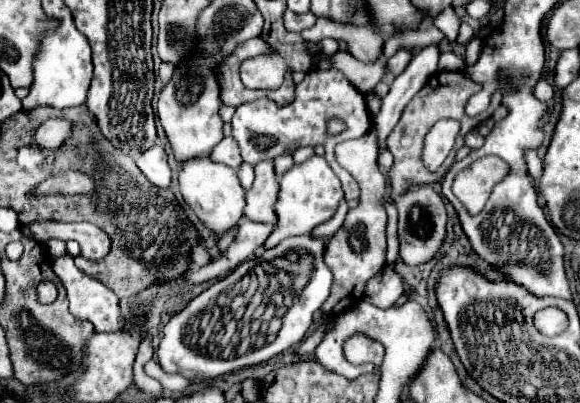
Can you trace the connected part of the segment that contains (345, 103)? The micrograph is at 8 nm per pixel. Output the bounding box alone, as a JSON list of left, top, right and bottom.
[233,70,373,204]

